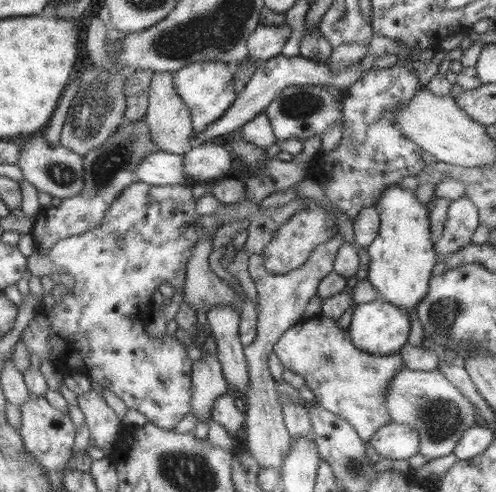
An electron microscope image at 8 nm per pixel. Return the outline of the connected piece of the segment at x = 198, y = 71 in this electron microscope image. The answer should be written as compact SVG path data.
M218 60L197 61L186 64L173 71L173 88L179 94L183 104L189 109L192 130L200 134L211 122L223 116L223 112L235 100L235 84L233 84L234 67Z

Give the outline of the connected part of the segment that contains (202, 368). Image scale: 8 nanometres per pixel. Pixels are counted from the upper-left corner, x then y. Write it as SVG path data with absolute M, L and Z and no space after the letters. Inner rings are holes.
M203 352L203 356L197 362L192 365L193 369L191 372L191 385L190 385L190 414L195 418L196 421L199 420L209 420L210 413L213 412L214 401L222 396L228 390L228 384L225 378L222 376L222 367L217 361L215 355Z

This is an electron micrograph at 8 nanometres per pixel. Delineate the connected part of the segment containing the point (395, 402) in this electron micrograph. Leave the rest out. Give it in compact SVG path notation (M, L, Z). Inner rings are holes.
M401 368L388 381L384 408L391 422L409 426L419 434L419 453L429 460L451 454L463 432L475 424L473 406L437 369L423 372Z

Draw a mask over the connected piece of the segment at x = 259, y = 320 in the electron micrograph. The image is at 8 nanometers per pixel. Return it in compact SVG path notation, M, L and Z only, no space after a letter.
M337 231L333 237L323 241L322 245L313 248L311 254L297 269L289 270L285 274L267 272L263 266L261 255L248 254L247 270L257 292L256 324L257 335L250 346L245 346L243 353L247 362L249 389L242 398L245 401L245 420L242 431L243 440L247 442L247 452L253 456L260 469L270 469L280 472L285 456L289 452L292 438L283 422L278 394L275 390L273 378L270 376L268 359L273 354L273 346L297 321L302 320L305 305L311 296L317 292L319 281L332 271L333 260L337 250L343 244L343 238Z

